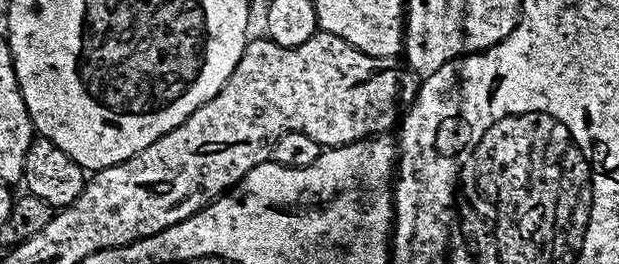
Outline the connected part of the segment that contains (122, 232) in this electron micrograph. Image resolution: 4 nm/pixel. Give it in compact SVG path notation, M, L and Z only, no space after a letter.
M321 29L315 31L312 37L308 37L308 41L304 41L304 45L296 45L295 47L276 45L269 37L261 38L251 38L247 42L244 53L236 65L236 69L232 69L228 81L220 89L220 93L216 93L216 97L212 97L204 105L200 105L200 109L196 109L179 127L172 129L166 135L161 135L155 143L148 145L148 149L136 153L122 163L115 163L113 167L106 167L100 172L102 192L92 192L93 190L91 190L89 195L91 194L90 211L92 214L99 215L102 218L102 228L92 228L90 231L92 238L102 238L104 241L103 244L106 245L125 245L135 243L138 239L147 239L150 235L160 233L164 229L168 229L172 225L176 225L180 221L192 217L197 211L201 211L203 207L214 202L218 196L226 194L230 188L238 184L256 165L260 165L270 159L272 145L276 145L276 141L280 137L284 137L284 133L292 133L293 131L296 133L308 133L308 137L312 137L312 141L316 141L323 149L343 147L349 143L358 143L362 139L377 137L389 132L399 122L400 112L403 110L404 105L409 105L414 101L416 94L415 72L403 66L397 58L378 59L375 55L365 55L363 51L357 51L355 47L348 45L348 41L344 41L344 37L336 37L336 33L328 33Z

